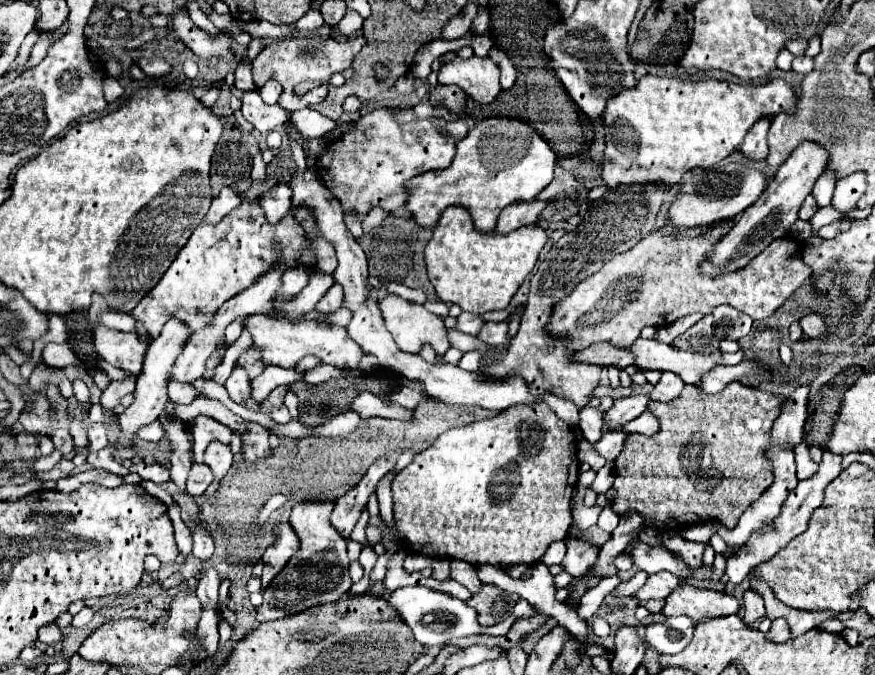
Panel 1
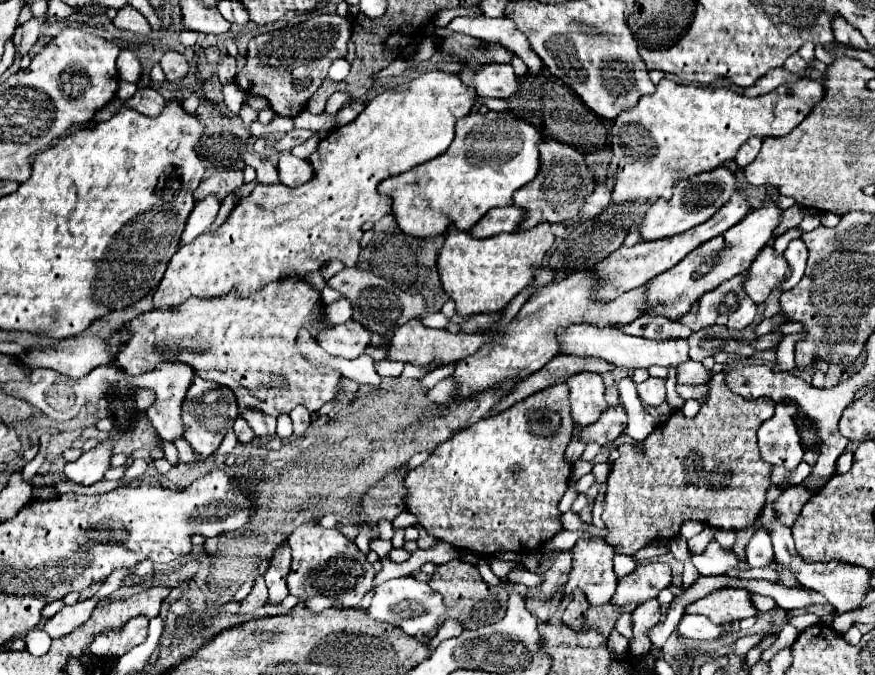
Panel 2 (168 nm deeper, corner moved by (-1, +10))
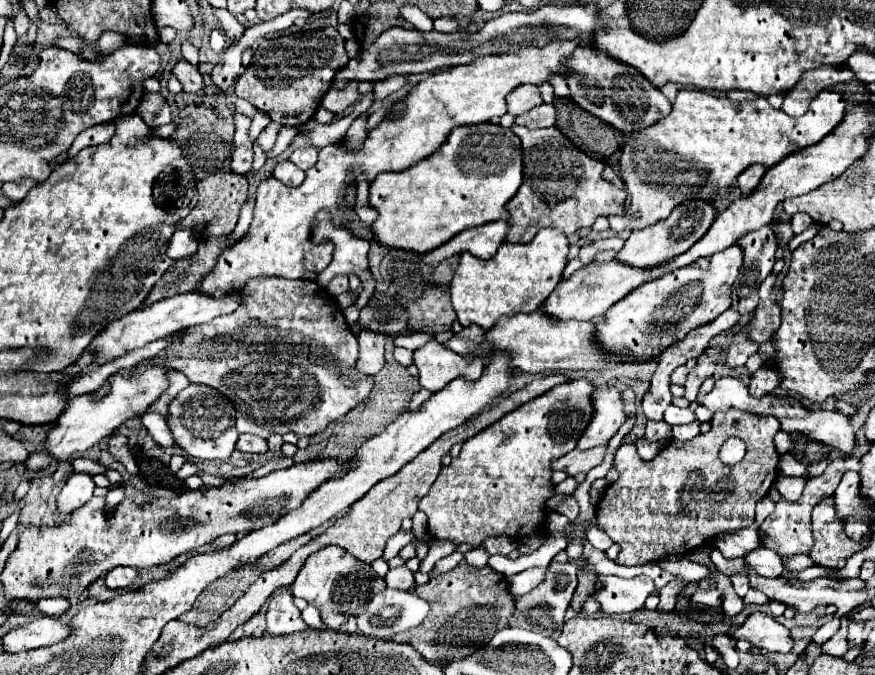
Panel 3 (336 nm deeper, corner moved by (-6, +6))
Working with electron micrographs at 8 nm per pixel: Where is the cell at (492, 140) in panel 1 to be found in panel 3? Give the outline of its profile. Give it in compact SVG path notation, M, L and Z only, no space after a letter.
M479 123L467 127L455 127L447 137L443 149L413 165L403 173L381 173L369 185L369 205L379 211L379 219L373 223L373 235L385 247L407 249L415 253L427 253L453 239L463 229L471 229L495 219L507 219L507 201L517 193L523 183L523 147L511 129L495 123Z

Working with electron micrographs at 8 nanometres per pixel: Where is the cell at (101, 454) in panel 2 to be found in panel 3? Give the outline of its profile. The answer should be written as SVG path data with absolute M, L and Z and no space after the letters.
M73 473L67 477L59 497L57 497L57 507L63 515L75 511L79 505L87 503L93 497L95 481L93 475L89 473Z

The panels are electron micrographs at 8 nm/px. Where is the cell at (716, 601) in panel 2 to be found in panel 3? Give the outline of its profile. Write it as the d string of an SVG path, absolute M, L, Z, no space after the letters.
M761 611L751 613L739 627L729 625L729 633L733 639L747 639L751 641L751 645L767 651L787 653L793 647L793 637L789 629Z

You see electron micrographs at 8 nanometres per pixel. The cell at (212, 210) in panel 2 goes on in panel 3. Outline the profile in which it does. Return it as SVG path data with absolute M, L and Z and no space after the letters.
M181 229L181 231L175 231L175 237L171 239L171 245L167 247L167 255L171 259L179 259L179 257L195 253L197 245L199 245L199 237L191 233L191 229Z

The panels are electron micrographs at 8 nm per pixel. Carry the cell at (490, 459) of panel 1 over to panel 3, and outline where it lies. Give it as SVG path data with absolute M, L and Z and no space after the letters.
M587 379L557 385L555 389L517 407L515 411L499 419L495 425L489 425L475 437L467 439L459 457L455 457L449 467L441 469L429 493L419 501L419 509L427 515L427 529L431 537L481 547L481 543L489 537L505 535L509 539L521 541L531 535L531 531L541 531L541 525L545 527L547 519L545 503L555 493L555 483L551 481L551 463L575 449L577 439L587 427L591 417L591 389L593 385Z

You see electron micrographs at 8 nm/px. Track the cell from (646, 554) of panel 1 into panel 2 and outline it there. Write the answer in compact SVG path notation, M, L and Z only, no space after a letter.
M710 541L702 555L692 555L694 567L700 575L726 575L728 569L750 569L746 561L738 561L732 549L724 549L718 541Z

